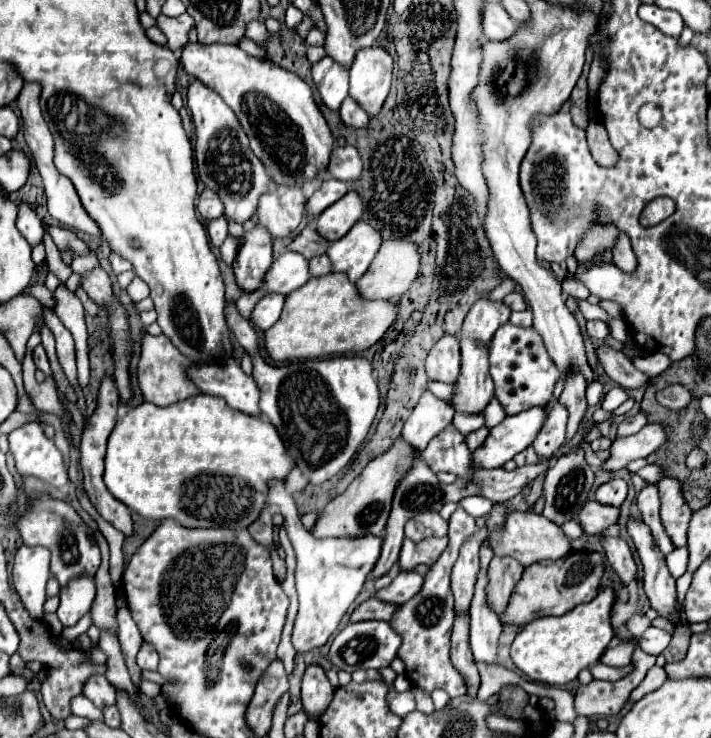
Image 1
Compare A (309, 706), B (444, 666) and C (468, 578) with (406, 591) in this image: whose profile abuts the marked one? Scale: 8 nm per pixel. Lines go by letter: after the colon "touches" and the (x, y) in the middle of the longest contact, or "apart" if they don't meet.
A: apart
B: touches (414, 594)
C: apart

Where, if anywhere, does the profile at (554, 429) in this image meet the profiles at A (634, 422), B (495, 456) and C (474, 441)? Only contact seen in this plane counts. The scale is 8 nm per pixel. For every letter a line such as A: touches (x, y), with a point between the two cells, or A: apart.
A: apart
B: touches (542, 426)
C: apart

